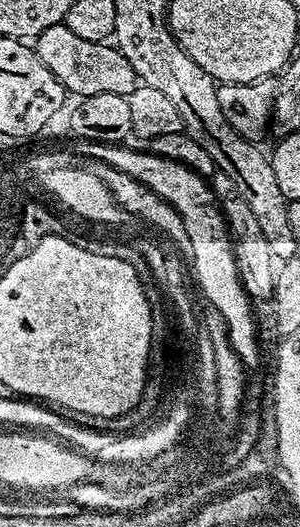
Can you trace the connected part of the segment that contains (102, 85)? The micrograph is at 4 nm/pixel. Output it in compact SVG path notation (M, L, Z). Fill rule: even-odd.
M65 24L45 28L45 32L41 32L38 36L37 49L41 64L45 64L49 72L53 72L53 76L63 85L68 95L79 94L80 99L97 96L101 92L126 96L132 94L137 85L129 60L125 60L125 56L121 56L121 52L116 50L114 45L85 40L74 32L69 32Z

